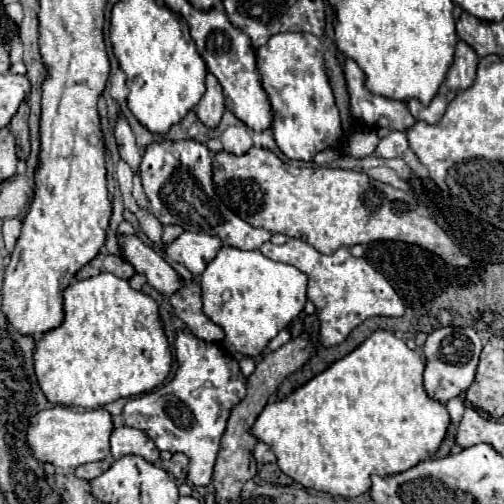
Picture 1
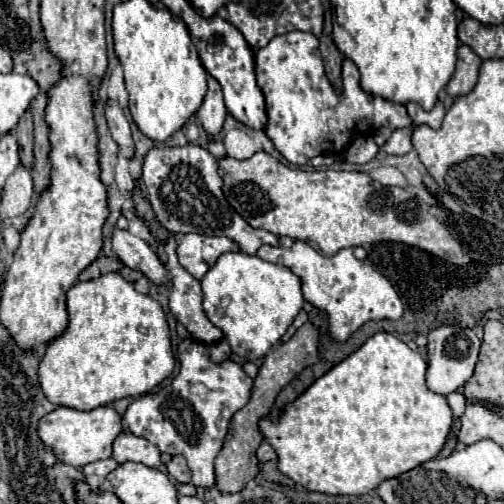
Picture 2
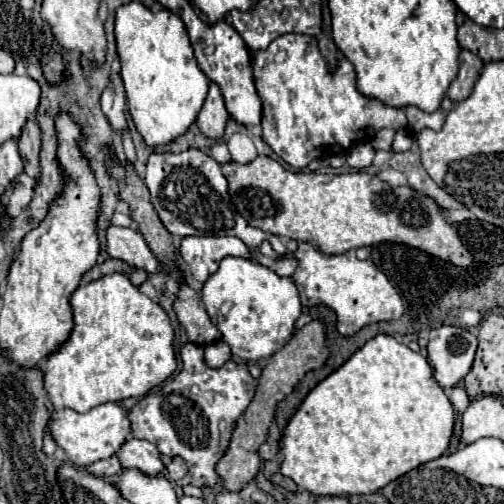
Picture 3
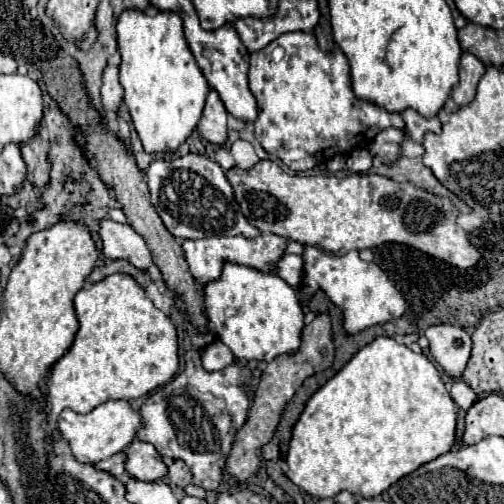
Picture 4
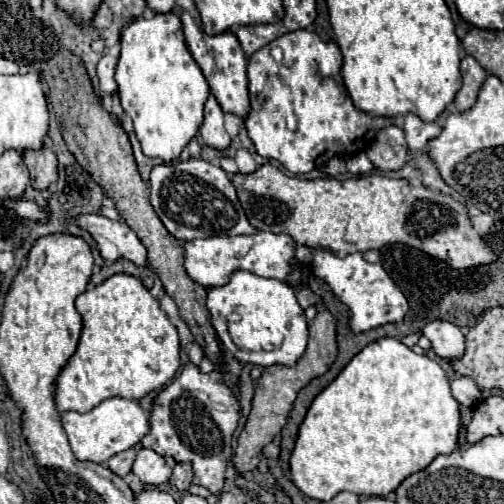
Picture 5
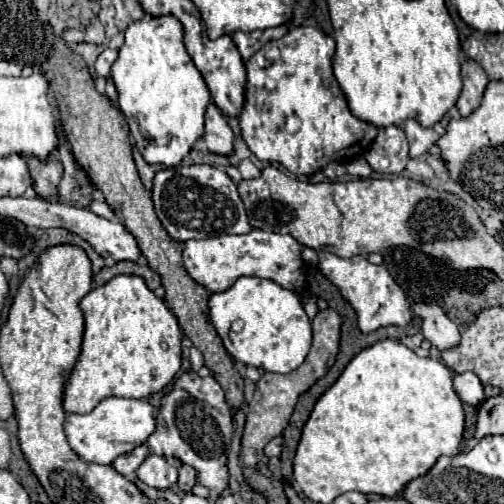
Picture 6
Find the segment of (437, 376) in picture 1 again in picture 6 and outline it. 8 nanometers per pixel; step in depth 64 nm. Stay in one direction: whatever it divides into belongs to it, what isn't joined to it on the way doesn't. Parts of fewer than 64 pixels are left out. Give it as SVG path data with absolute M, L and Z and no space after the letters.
M414 304L414 314L422 318L422 334L440 352L460 344L458 326L446 316L438 304Z

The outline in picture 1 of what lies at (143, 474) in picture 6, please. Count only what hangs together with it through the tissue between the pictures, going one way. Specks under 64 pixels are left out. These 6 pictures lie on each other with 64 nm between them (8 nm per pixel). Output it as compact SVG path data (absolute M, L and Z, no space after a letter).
M116 426L110 436L110 454L114 460L120 460L126 454L140 454L148 462L158 462L160 452L156 444L152 444L150 436L146 432L140 432L138 428L128 426Z

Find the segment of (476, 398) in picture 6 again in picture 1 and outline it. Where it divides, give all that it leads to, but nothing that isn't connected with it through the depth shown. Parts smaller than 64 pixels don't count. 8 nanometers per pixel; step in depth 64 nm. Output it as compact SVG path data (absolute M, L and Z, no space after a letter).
M452 398L450 402L446 402L446 410L450 414L450 420L458 422L464 414L464 400L462 398Z

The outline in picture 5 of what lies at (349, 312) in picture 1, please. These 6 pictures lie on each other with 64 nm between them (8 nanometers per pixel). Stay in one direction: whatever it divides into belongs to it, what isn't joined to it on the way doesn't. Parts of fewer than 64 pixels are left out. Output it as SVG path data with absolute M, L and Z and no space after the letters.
M314 248L312 250L312 274L316 278L322 278L334 292L334 296L348 306L350 312L350 330L352 332L366 332L370 328L382 326L386 322L400 322L408 312L408 302L400 288L392 282L392 278L384 272L382 264L370 264L366 262L360 252L348 254L344 258L338 258L336 254Z

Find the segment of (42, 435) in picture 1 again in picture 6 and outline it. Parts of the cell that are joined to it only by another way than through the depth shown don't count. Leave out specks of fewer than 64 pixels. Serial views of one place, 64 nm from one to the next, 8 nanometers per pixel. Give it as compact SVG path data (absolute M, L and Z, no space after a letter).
M106 398L88 414L66 414L64 432L68 436L70 448L84 460L96 464L112 464L120 454L146 442L146 438L156 430L154 408L148 400L126 400L126 398Z

